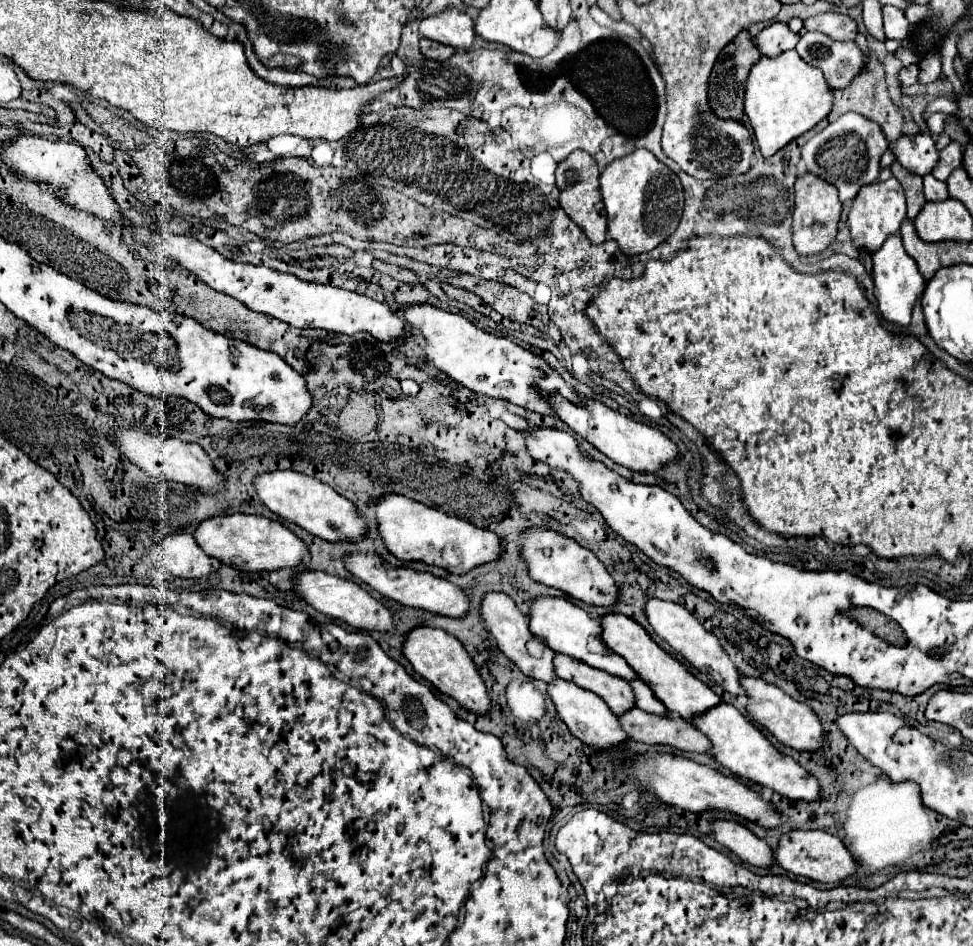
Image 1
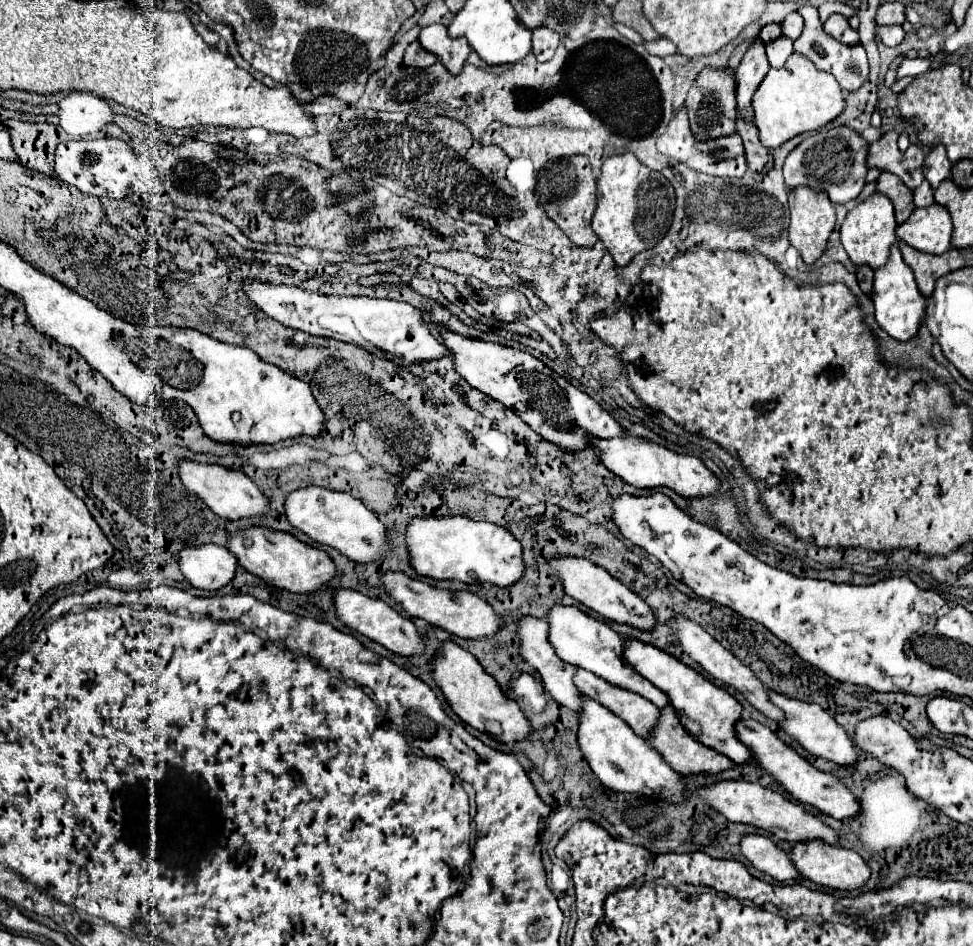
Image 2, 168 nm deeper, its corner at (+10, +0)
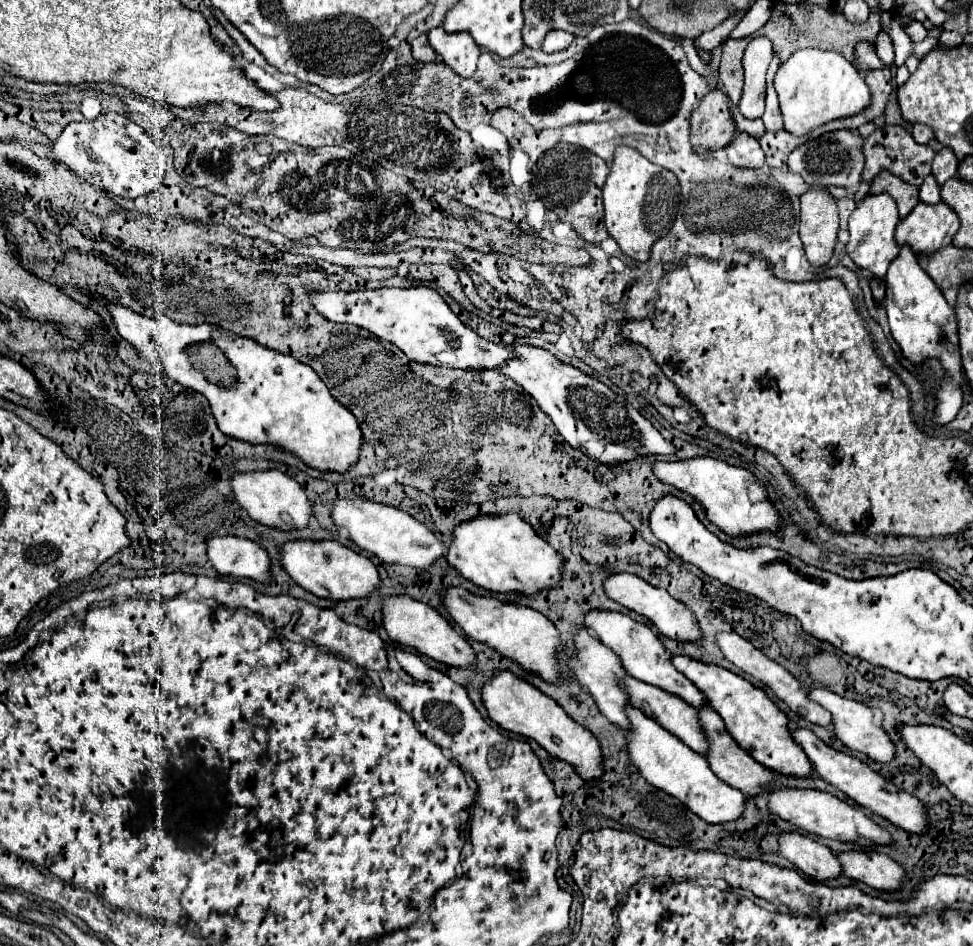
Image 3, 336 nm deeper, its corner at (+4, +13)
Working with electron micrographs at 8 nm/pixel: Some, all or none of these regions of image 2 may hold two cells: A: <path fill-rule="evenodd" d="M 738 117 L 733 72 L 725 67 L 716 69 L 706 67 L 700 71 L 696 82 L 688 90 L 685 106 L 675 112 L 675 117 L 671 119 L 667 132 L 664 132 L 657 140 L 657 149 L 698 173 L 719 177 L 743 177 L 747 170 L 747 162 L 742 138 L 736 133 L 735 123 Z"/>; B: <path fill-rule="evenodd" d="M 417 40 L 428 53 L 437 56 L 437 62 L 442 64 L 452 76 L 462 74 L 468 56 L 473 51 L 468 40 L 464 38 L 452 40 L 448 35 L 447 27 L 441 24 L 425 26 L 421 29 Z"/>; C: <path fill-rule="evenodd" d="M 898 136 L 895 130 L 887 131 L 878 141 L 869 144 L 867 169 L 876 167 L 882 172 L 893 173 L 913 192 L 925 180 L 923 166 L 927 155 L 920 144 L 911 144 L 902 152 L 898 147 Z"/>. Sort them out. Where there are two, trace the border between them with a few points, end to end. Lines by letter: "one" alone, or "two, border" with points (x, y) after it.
A: two, border (684, 107), (689, 128), (696, 138), (702, 141), (735, 133)
B: one
C: one

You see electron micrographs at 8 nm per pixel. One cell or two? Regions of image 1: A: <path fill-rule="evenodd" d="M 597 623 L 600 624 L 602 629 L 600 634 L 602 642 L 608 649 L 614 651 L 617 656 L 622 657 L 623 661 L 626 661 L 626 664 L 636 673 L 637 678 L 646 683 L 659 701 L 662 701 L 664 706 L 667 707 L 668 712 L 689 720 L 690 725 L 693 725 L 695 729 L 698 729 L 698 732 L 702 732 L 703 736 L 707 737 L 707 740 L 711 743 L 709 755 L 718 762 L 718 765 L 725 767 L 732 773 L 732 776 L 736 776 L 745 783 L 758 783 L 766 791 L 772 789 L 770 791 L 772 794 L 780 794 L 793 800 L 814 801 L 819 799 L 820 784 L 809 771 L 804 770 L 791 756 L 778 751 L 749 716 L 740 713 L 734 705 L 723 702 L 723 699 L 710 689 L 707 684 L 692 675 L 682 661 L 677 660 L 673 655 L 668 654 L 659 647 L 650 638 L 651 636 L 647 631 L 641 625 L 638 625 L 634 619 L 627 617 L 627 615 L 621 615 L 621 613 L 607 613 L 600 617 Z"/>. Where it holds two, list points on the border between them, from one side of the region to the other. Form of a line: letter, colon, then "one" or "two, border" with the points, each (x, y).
A: two, border (722, 702), (711, 705), (702, 712), (694, 713), (688, 719)

